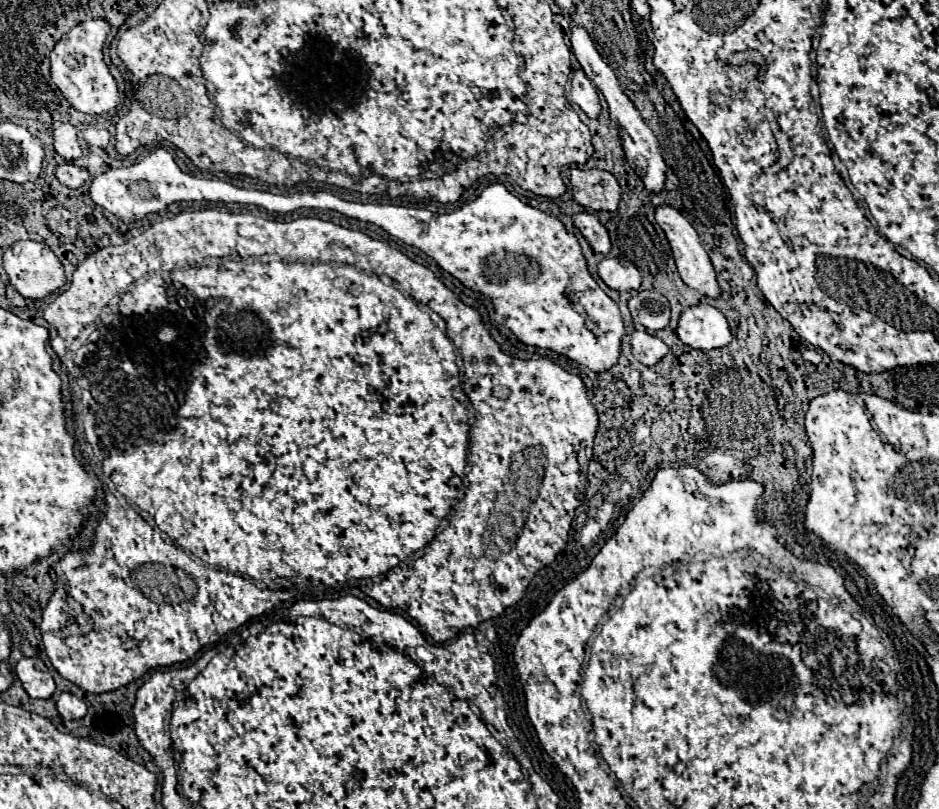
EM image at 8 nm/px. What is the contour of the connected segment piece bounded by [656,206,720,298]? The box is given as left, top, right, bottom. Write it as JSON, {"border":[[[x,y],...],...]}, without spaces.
{"border":[[[658,206],[656,208],[656,222],[666,232],[666,238],[672,246],[672,254],[674,254],[674,260],[676,260],[676,266],[678,266],[678,272],[680,272],[680,278],[684,280],[684,284],[688,284],[690,288],[694,288],[700,294],[718,298],[720,288],[716,282],[716,272],[714,272],[712,262],[710,262],[704,246],[700,244],[698,232],[692,228],[692,224],[686,222],[686,218],[672,206]]]}

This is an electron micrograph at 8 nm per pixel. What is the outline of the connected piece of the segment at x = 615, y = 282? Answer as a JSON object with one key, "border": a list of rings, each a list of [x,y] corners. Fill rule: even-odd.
{"border":[[[604,258],[598,264],[598,276],[604,280],[604,284],[618,292],[630,292],[638,290],[642,282],[642,274],[634,264],[622,264],[618,258]]]}

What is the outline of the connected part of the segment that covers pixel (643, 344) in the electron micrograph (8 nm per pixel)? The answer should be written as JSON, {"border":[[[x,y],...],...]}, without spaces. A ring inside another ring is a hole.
{"border":[[[634,330],[630,344],[634,358],[644,366],[654,366],[668,352],[666,344],[658,336],[648,334],[646,330]]]}

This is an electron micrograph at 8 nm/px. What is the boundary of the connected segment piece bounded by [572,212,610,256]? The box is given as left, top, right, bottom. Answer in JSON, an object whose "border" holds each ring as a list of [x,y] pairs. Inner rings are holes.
{"border":[[[590,212],[574,214],[572,222],[580,230],[580,234],[588,240],[588,244],[592,246],[594,252],[600,252],[604,256],[610,252],[608,232],[606,232],[606,228],[600,224],[600,220],[594,214],[590,214]]]}

